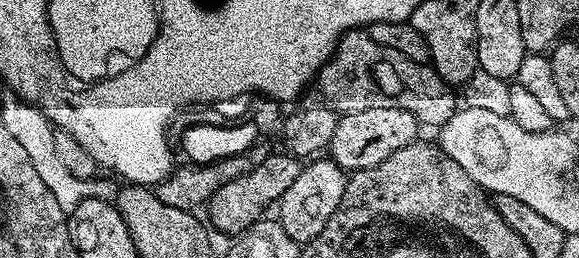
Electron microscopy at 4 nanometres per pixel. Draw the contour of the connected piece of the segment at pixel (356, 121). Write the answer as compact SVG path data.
M397 104L346 112L340 116L338 130L330 145L330 156L339 168L343 168L348 174L373 168L378 166L378 162L390 158L394 150L402 150L402 146L417 143L416 131L418 131L418 125L414 114L410 114L410 110L399 108Z

